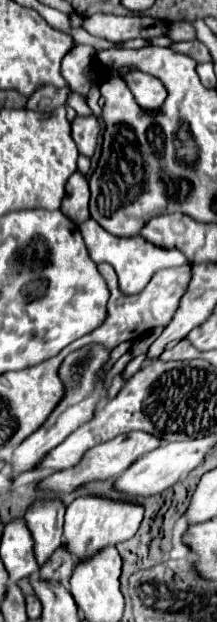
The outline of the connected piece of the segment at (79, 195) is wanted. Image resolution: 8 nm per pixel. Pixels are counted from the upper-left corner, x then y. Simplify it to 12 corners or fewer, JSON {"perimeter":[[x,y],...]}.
{"perimeter":[[76,170],[62,200],[62,212],[76,224],[88,214],[88,178]]}

